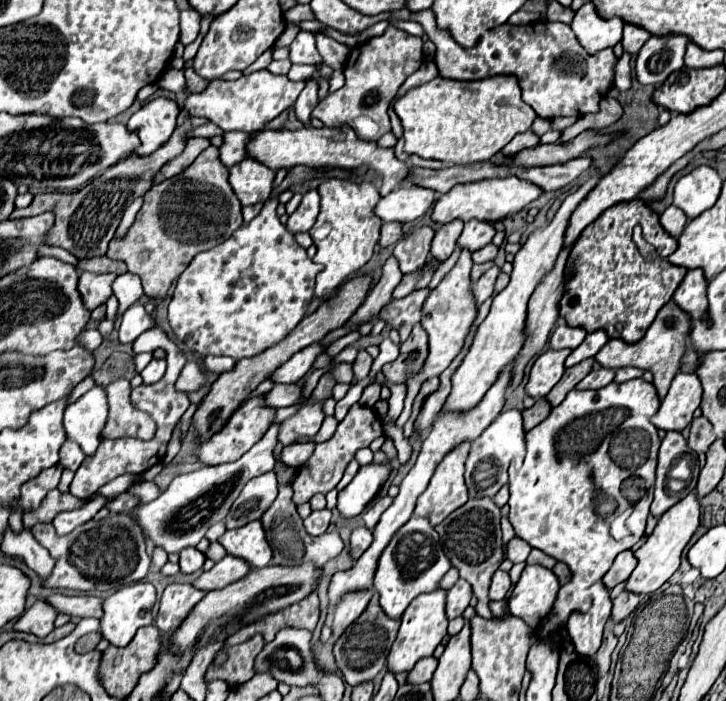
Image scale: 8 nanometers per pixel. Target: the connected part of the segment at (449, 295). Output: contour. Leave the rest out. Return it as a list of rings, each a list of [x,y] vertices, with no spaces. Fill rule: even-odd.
[[[464,248],[456,266],[444,276],[444,280],[438,284],[438,288],[432,290],[424,302],[422,328],[428,332],[428,358],[426,358],[426,368],[420,368],[416,374],[406,378],[406,382],[404,382],[406,384],[406,398],[404,398],[404,410],[400,414],[400,426],[404,426],[406,420],[410,418],[412,400],[416,398],[422,382],[426,382],[432,376],[442,374],[464,346],[464,338],[470,332],[470,326],[476,318],[476,306],[474,306],[474,298],[470,294],[470,284],[472,284],[470,282],[470,268],[472,268],[472,258],[470,258],[470,252]]]

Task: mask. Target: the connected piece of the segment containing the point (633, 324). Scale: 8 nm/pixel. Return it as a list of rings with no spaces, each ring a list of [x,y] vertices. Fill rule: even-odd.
[[[636,198],[608,208],[580,234],[578,242],[574,244],[574,262],[570,262],[570,270],[574,270],[574,276],[566,284],[564,296],[560,300],[560,316],[572,328],[584,328],[586,332],[606,330],[608,338],[620,338],[622,328],[628,324],[628,342],[638,342],[646,334],[648,326],[654,322],[658,310],[672,298],[676,286],[686,276],[684,268],[668,262],[668,256],[672,252],[676,252],[676,240],[662,230],[658,216],[642,200]],[[636,226],[640,226],[640,234],[644,240],[642,244],[634,242]]]

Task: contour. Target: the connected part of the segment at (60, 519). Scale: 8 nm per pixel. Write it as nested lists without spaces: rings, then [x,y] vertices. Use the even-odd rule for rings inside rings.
[[[98,496],[92,498],[88,504],[80,506],[80,508],[74,508],[74,510],[66,510],[57,514],[54,518],[54,528],[58,534],[68,534],[70,530],[74,530],[76,526],[88,522],[94,518],[94,514],[103,508],[110,498],[104,496]]]

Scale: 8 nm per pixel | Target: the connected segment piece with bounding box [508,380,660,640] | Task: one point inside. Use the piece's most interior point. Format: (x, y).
(595, 455)

